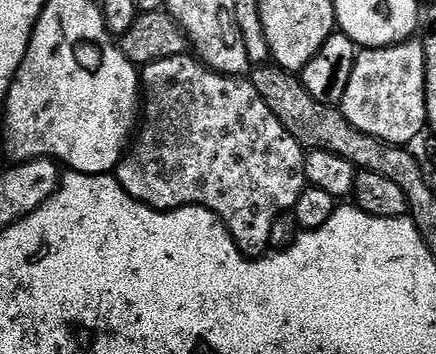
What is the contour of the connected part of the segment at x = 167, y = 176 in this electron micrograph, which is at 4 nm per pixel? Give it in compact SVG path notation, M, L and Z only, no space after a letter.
M182 55L171 59L159 59L155 63L144 66L139 73L139 85L143 90L143 116L140 118L139 128L136 130L125 156L121 158L121 162L116 167L117 182L125 188L127 195L131 195L137 201L142 201L144 205L150 205L151 208L158 211L179 209L183 205L202 205L220 217L229 234L233 236L233 241L246 257L256 259L268 254L271 249L269 245L271 227L274 226L275 219L280 213L290 212L295 207L301 192L307 187L305 179L306 150L302 149L300 143L286 131L283 123L279 123L279 119L275 119L275 115L271 115L271 107L267 107L267 103L263 103L259 91L255 91L252 80L241 77L222 77L220 73L205 68L200 60L194 59L192 56Z

